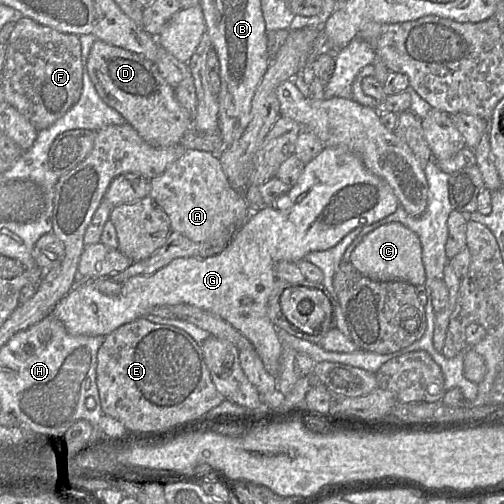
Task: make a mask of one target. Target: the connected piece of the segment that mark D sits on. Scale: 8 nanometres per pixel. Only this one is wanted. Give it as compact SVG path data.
M97 40L88 57L88 74L101 99L119 112L151 146L165 148L178 145L192 129L194 118L179 104L175 89L162 77L155 62Z

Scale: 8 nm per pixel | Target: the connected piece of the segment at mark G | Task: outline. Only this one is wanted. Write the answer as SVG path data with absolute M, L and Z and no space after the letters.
M325 147L305 165L296 184L274 205L255 210L218 254L174 259L151 275L134 276L124 281L117 296L105 295L91 283L77 283L55 305L52 314L64 324L71 335L107 336L120 326L151 314L155 307L190 304L216 314L246 336L266 369L277 375L283 345L267 312L268 299L276 280L275 264L279 261L296 263L310 252L332 248L352 230L369 226L389 216L399 205L389 184L370 172L359 156L344 147Z

